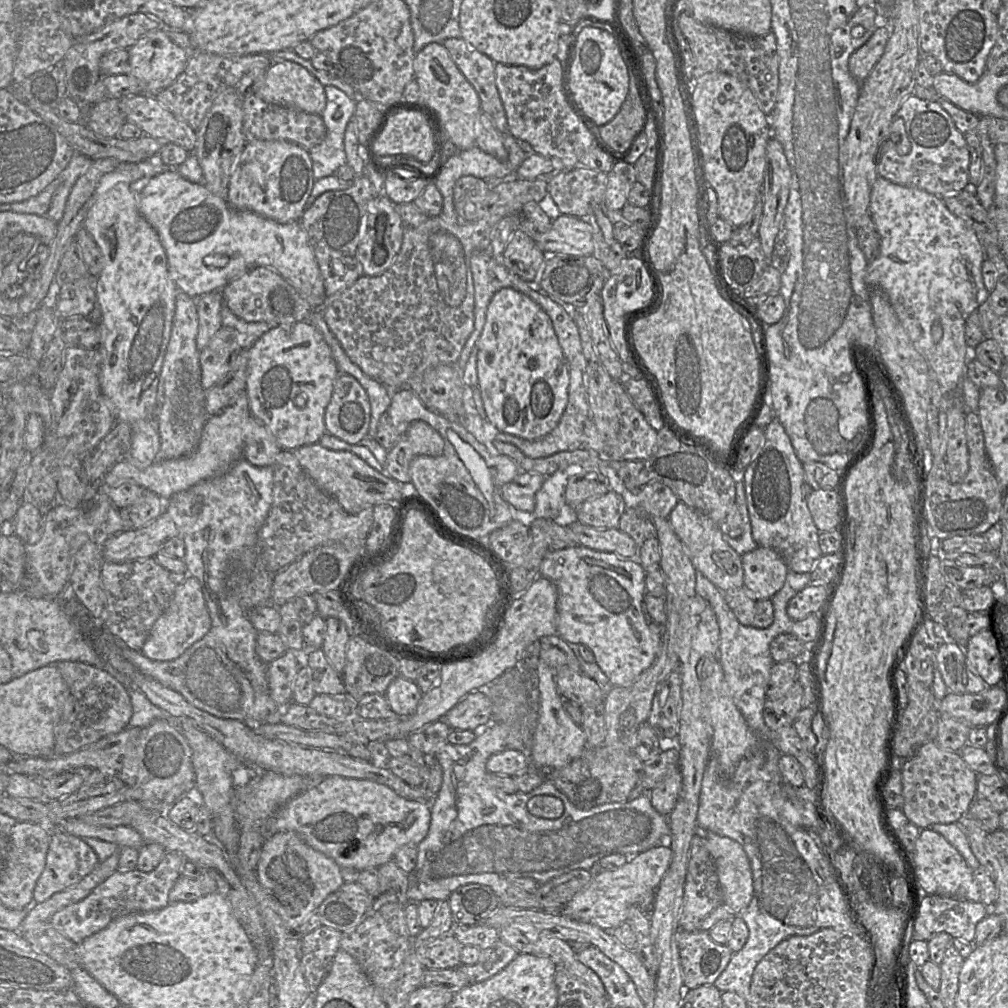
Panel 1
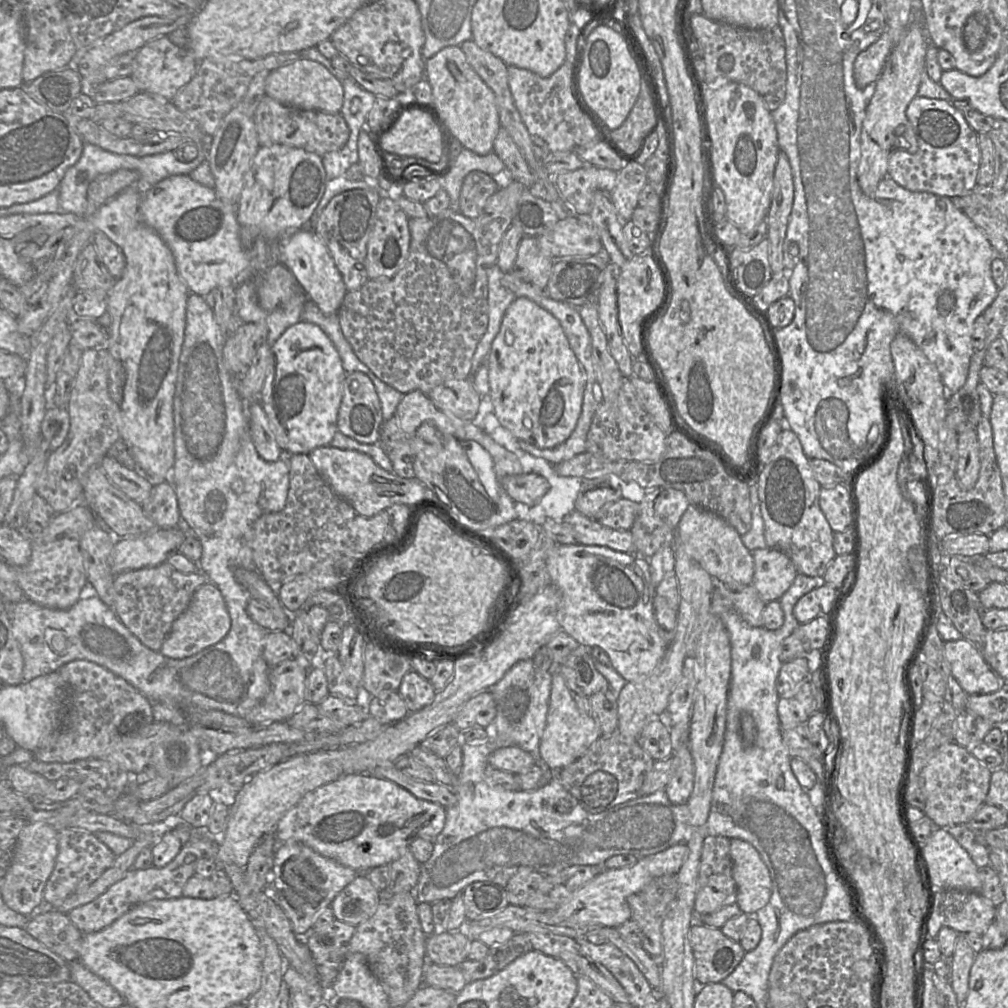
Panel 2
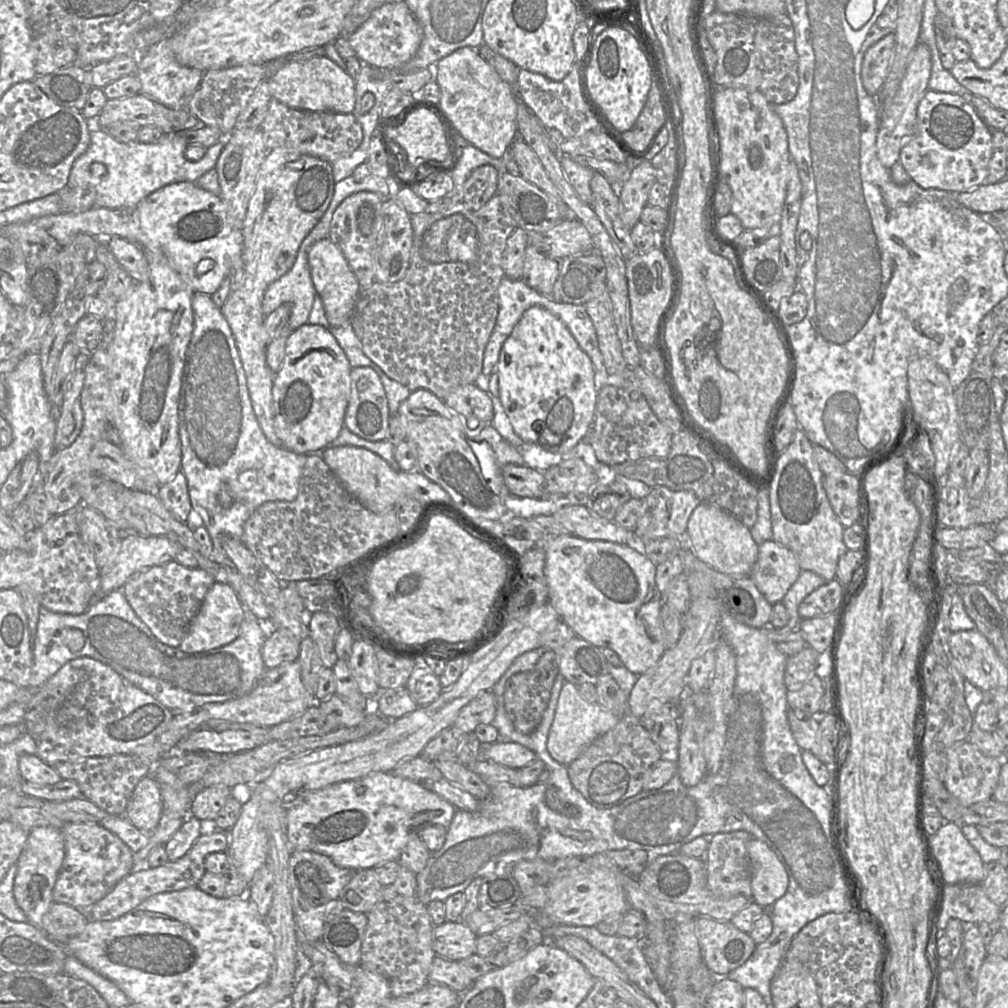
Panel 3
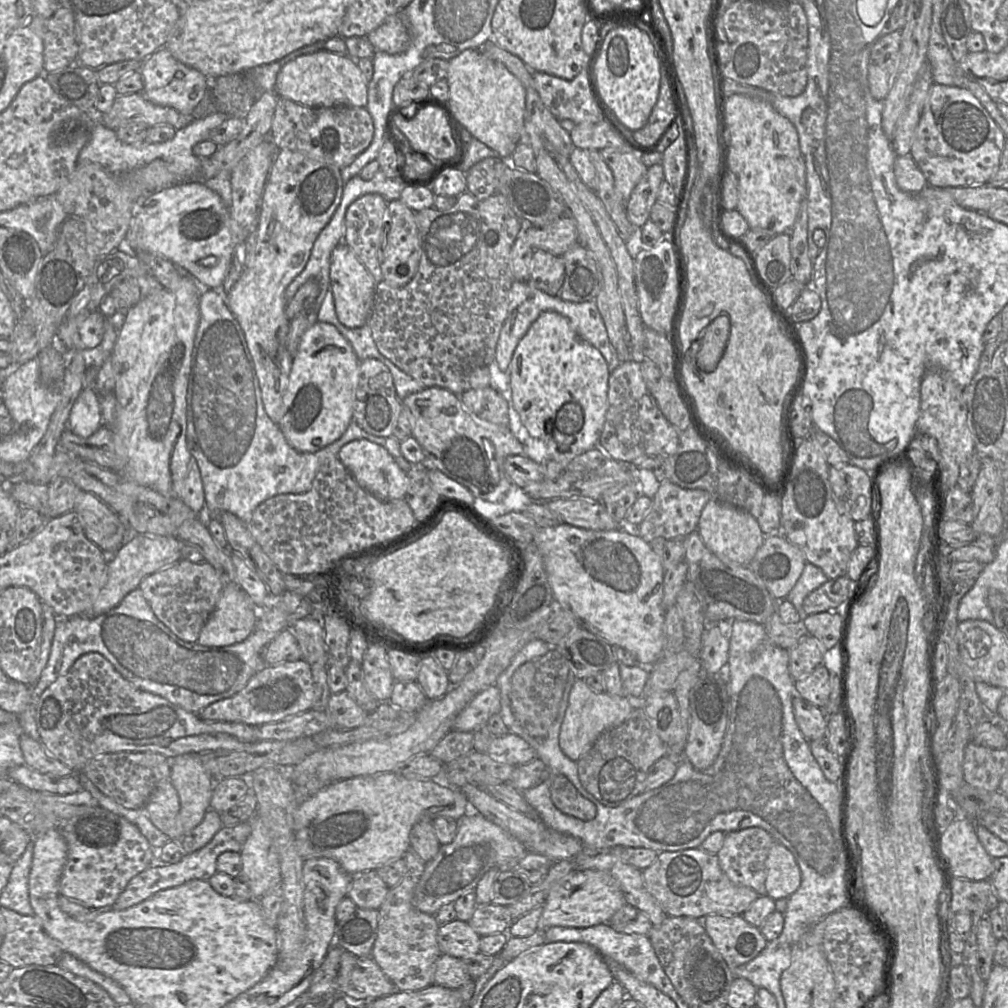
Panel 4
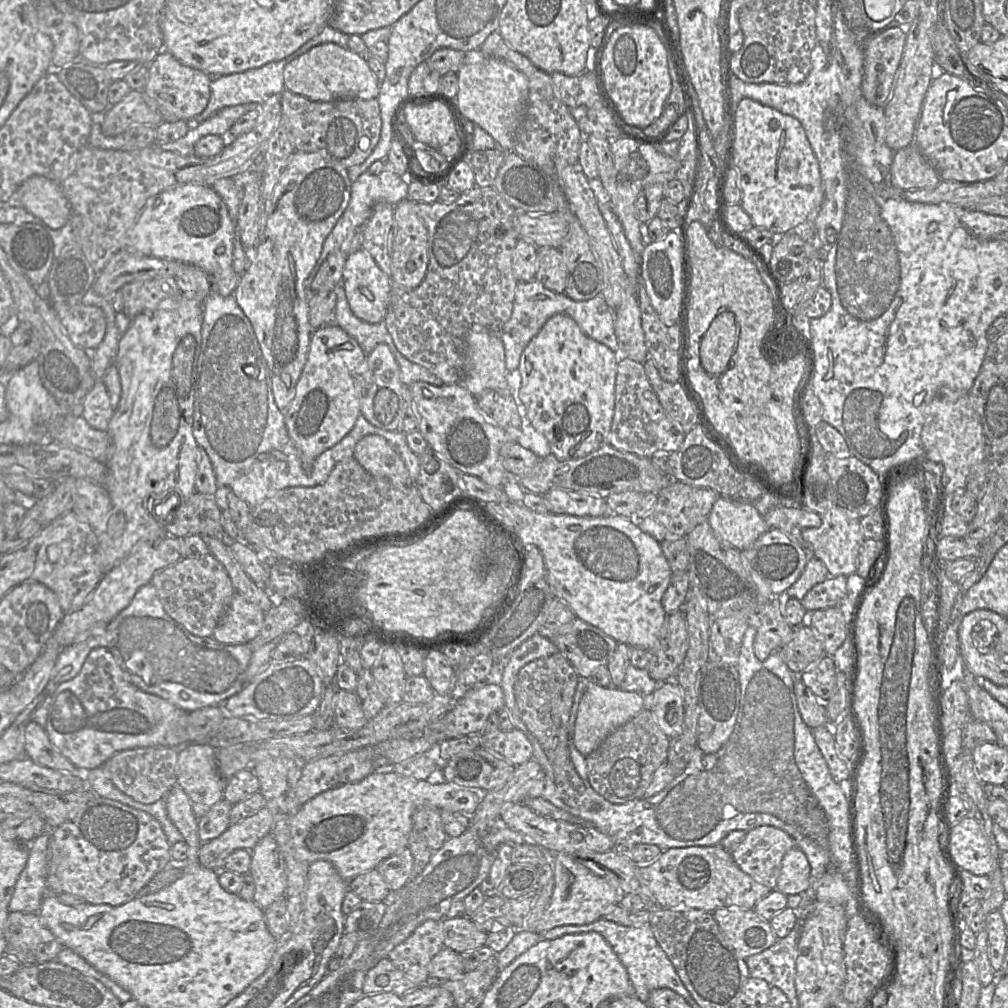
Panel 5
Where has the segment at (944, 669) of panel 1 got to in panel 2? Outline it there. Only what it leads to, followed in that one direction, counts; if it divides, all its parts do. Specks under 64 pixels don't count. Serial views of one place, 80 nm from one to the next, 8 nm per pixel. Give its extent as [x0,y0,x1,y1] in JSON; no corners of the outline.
[944,639,1006,695]

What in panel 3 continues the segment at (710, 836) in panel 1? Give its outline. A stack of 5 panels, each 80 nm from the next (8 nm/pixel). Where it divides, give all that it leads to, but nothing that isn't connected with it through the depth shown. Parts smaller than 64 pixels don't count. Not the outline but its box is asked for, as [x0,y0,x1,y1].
[746,838,788,908]

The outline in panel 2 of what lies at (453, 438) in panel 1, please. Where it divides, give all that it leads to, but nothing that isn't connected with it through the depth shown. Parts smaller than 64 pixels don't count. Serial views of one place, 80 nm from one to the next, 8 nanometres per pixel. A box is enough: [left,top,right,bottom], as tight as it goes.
[460,440,498,498]

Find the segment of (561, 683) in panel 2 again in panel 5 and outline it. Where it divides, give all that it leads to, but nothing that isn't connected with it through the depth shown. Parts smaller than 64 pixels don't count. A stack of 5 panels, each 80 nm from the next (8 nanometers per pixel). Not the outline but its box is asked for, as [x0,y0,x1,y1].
[571,678,647,755]

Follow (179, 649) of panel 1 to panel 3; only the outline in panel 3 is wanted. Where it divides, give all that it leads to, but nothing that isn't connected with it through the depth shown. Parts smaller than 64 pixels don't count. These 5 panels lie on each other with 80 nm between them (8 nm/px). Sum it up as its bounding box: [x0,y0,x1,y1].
[179,582,245,653]

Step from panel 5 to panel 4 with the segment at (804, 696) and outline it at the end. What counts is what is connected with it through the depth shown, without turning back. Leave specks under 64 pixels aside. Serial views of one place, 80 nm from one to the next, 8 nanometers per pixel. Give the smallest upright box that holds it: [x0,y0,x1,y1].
[793,695,827,742]

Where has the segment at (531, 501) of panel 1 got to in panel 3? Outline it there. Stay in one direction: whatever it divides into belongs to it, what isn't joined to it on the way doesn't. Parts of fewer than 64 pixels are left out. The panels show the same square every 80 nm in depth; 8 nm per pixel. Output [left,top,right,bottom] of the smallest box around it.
[502,465,544,498]

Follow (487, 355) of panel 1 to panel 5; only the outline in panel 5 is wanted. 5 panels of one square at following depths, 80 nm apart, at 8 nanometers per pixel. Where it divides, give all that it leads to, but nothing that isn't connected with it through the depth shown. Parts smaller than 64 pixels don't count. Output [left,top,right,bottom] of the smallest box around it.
[518,314,618,460]

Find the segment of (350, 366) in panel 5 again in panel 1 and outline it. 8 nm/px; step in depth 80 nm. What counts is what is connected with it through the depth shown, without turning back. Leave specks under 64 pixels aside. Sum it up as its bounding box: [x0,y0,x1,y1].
[245,321,340,452]

